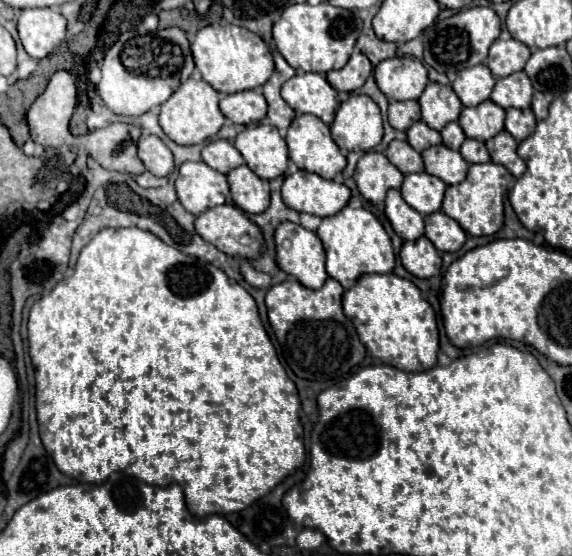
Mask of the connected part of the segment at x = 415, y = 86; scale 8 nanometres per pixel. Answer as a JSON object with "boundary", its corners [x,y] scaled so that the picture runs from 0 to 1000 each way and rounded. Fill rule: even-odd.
{"boundary":[[[724,101],[668,108],[654,122],[654,140],[678,180],[731,180],[752,147],[748,126]],[[696,112],[703,115],[699,126],[692,122]]]}

